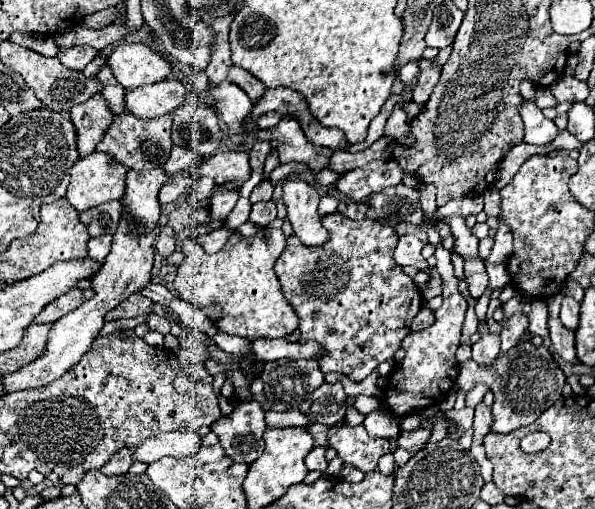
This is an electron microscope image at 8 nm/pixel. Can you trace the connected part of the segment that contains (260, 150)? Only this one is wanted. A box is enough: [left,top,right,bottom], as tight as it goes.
[249,141,271,179]

